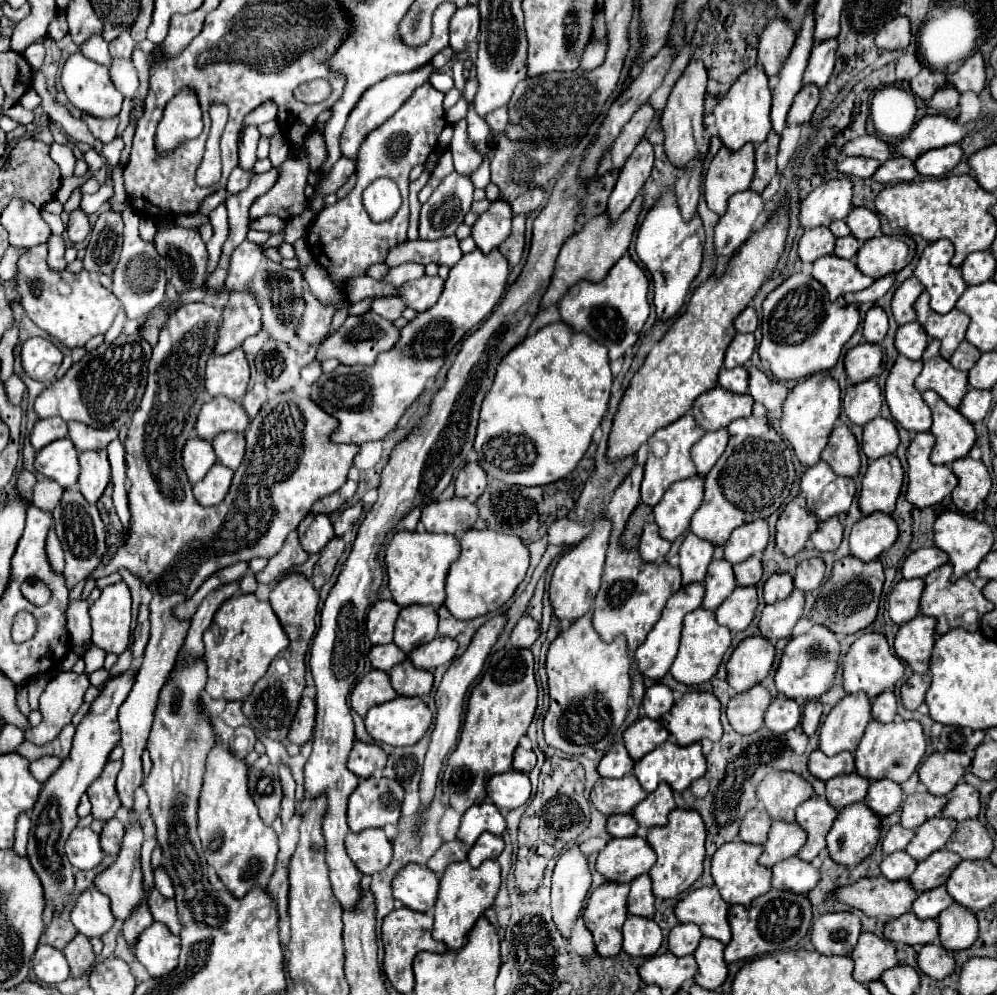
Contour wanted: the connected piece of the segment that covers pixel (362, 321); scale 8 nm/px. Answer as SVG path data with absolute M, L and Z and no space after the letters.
M370 310L362 316L348 316L348 320L318 346L316 360L324 362L328 358L336 358L342 364L366 364L366 366L370 366L370 364L374 364L378 352L390 350L396 342L398 342L398 328L392 322L384 320L382 316L378 316L376 312Z

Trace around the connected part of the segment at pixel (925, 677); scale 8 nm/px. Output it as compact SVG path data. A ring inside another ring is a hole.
M912 674L902 686L902 704L906 710L916 710L930 688L930 674Z

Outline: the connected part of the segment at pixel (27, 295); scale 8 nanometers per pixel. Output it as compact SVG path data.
M40 244L18 260L18 292L22 296L22 306L38 328L58 338L66 348L84 348L90 338L104 334L112 326L120 310L120 300L100 282L92 280L86 270L80 274L70 274L66 270L52 272L46 264L46 254L48 246Z

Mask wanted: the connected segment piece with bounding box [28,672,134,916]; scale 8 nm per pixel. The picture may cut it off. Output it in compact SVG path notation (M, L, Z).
M126 672L122 676L114 678L114 684L108 684L102 694L90 704L88 716L80 722L74 734L74 746L68 754L68 758L62 762L56 774L52 774L40 792L38 804L30 812L30 836L28 836L28 860L32 864L32 870L42 882L46 904L52 904L52 914L60 914L62 908L68 904L68 898L74 894L74 868L66 860L64 844L68 840L68 834L78 824L78 802L80 796L86 792L86 788L100 776L102 768L108 762L110 750L120 742L120 726L118 726L118 708L126 700L130 688L134 684L134 674Z

